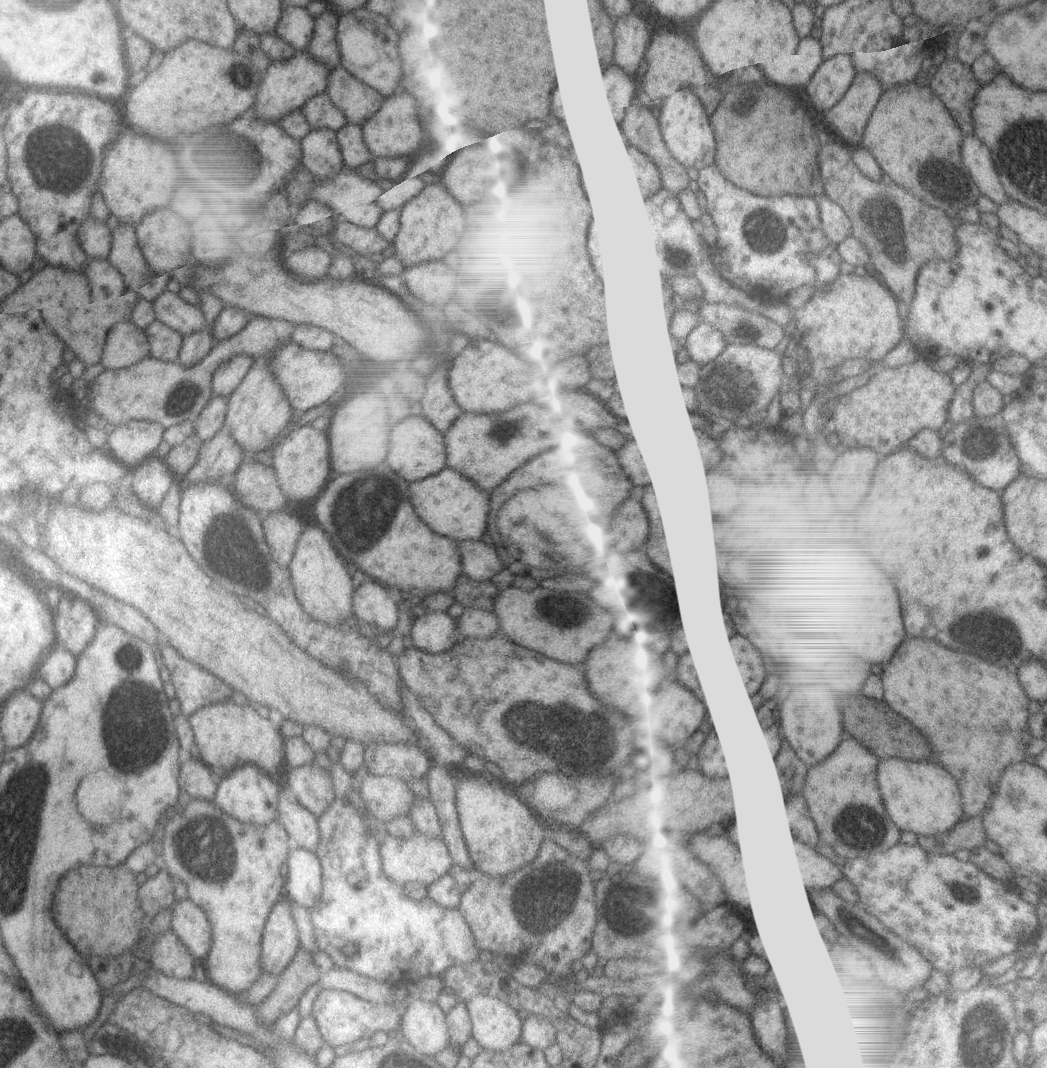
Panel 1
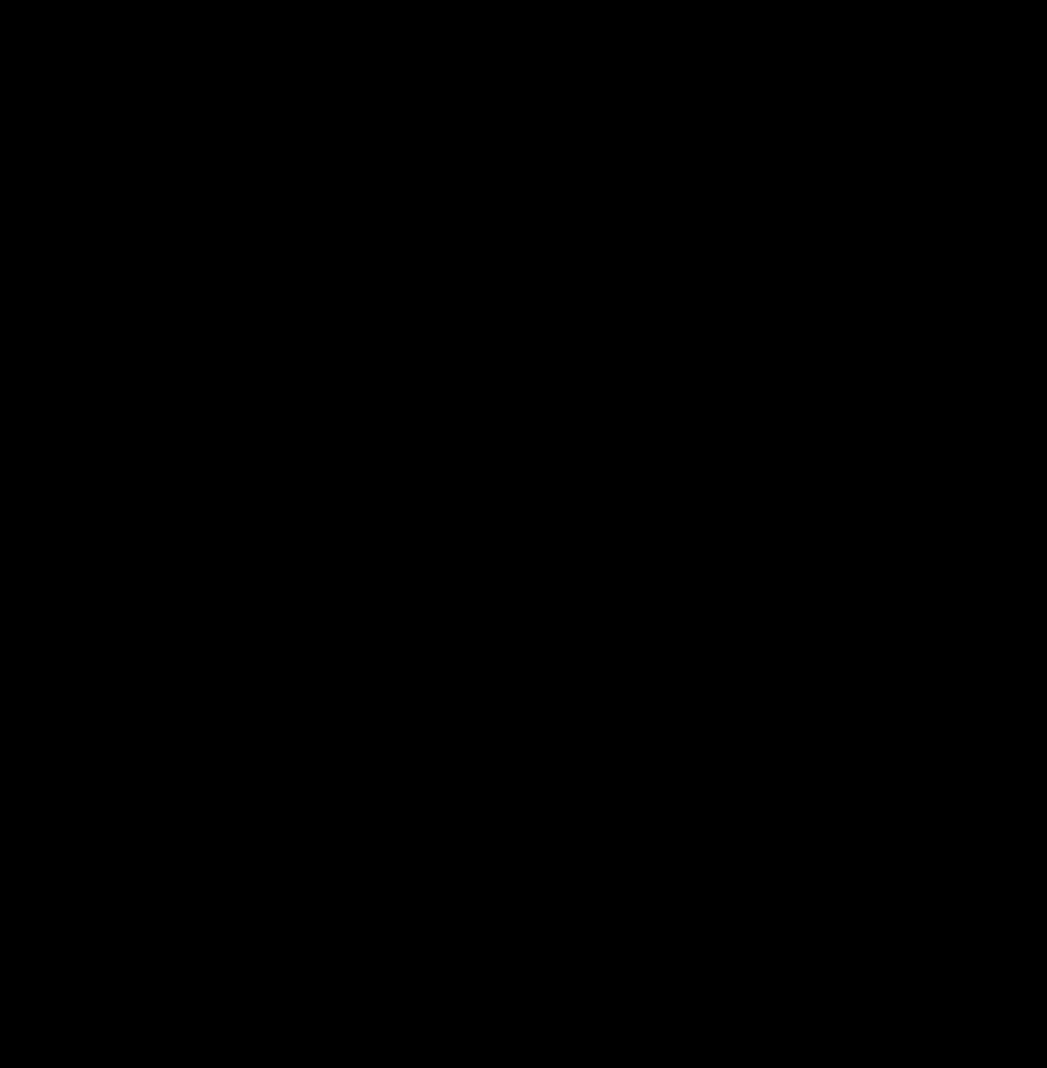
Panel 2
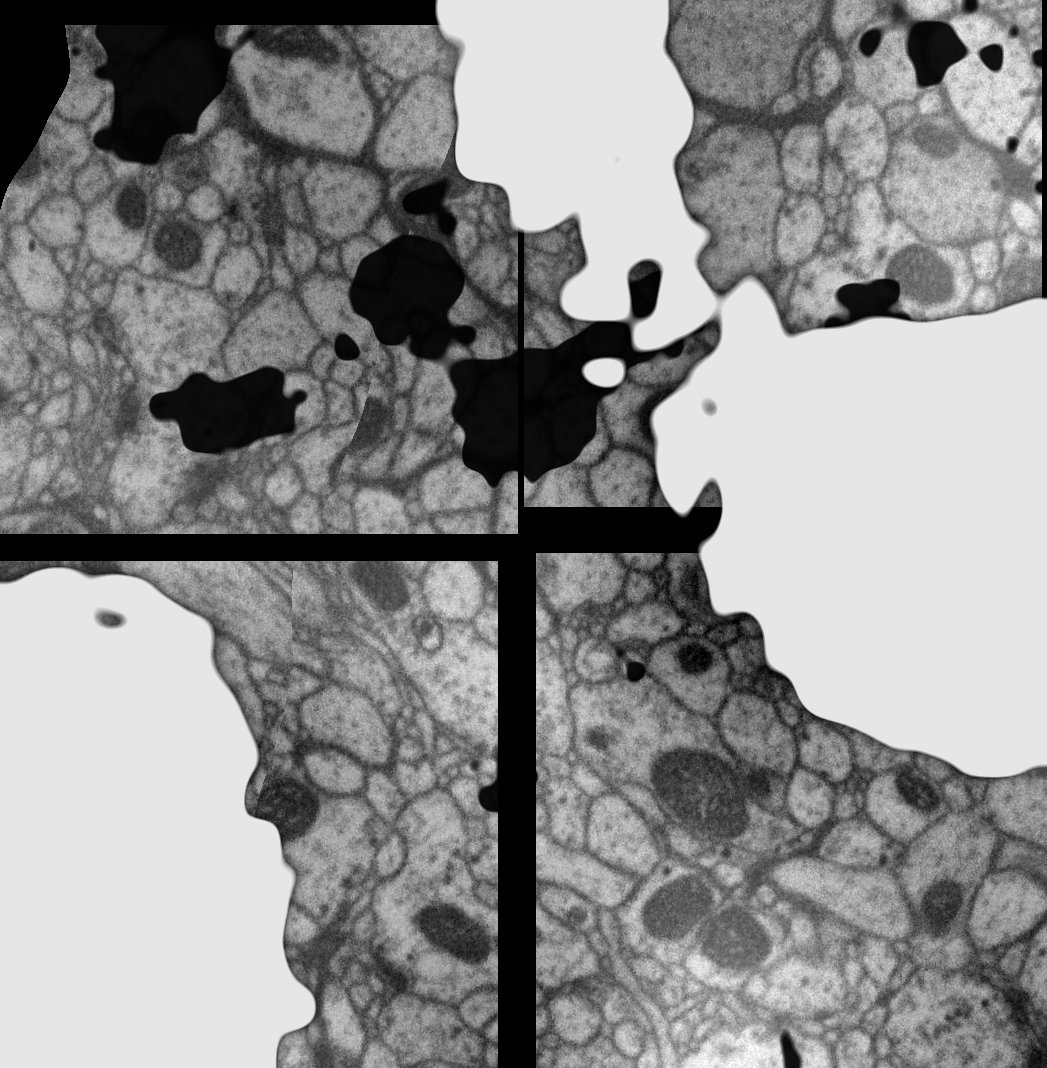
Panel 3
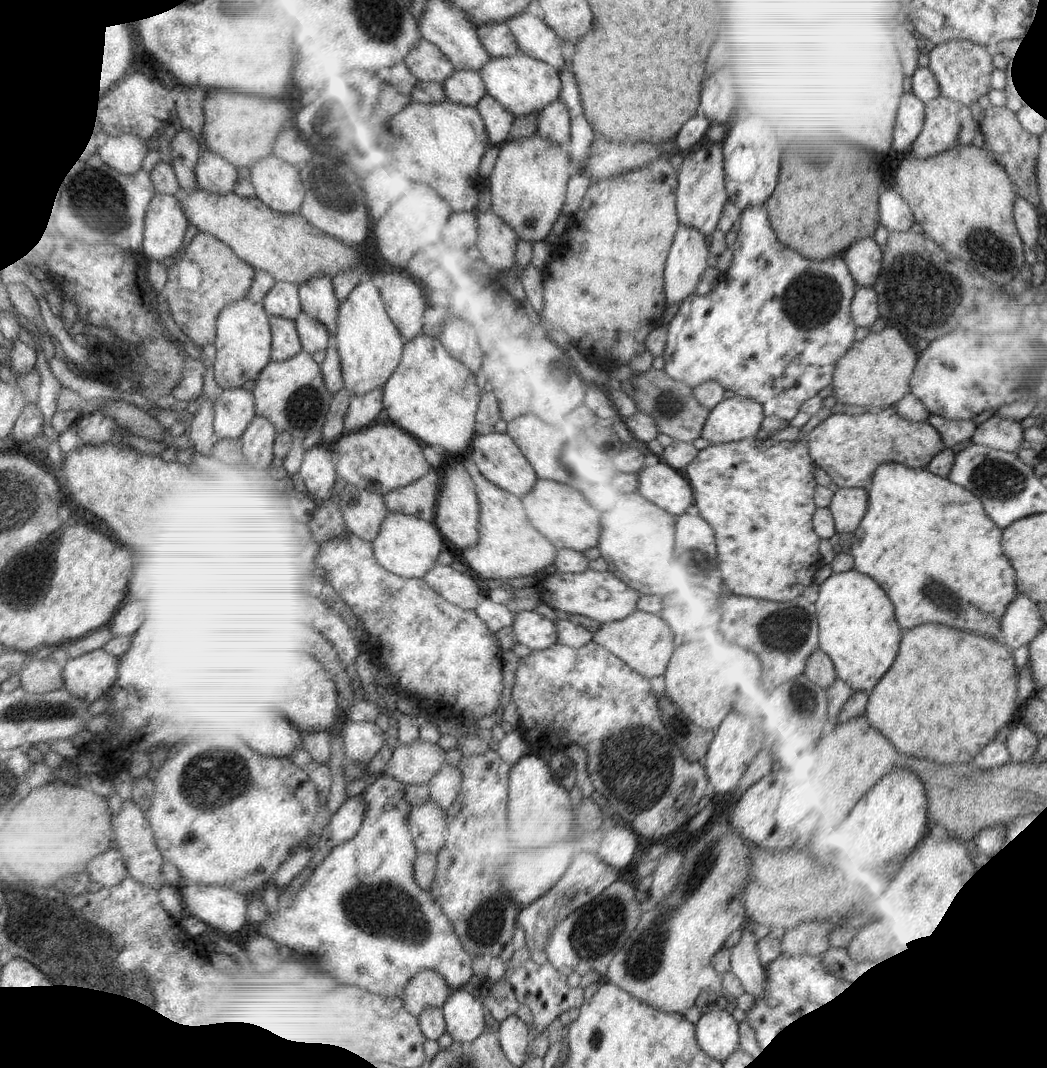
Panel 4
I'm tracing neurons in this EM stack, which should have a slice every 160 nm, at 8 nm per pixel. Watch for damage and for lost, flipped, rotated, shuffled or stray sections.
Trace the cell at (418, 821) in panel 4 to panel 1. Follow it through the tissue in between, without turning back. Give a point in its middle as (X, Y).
(422, 859)

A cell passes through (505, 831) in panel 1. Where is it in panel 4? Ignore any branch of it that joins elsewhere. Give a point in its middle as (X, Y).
(536, 815)

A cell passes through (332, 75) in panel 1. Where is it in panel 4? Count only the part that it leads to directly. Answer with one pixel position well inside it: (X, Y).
(497, 40)

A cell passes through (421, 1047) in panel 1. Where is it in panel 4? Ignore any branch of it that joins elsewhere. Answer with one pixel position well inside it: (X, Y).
(428, 990)

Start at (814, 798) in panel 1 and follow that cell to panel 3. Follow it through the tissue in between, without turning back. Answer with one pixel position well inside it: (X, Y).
(941, 868)

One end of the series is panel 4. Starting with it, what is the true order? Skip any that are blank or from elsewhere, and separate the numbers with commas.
4, 3, 1

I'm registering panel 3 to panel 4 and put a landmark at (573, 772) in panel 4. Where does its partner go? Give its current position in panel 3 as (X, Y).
(646, 799)

